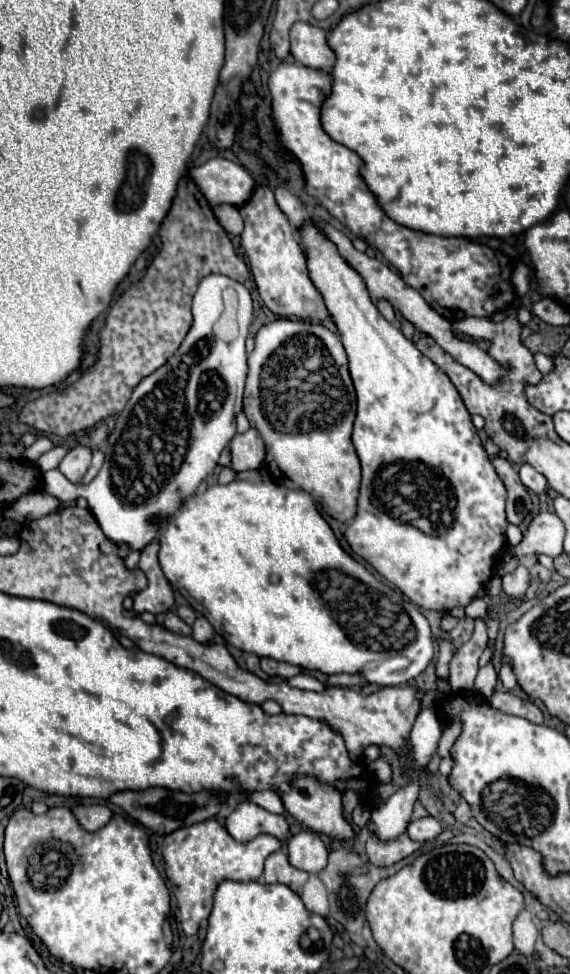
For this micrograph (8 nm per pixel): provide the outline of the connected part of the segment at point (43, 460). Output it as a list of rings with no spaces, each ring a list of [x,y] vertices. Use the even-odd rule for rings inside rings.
[[[55,446],[53,450],[49,450],[49,452],[45,452],[43,456],[39,456],[39,460],[35,462],[35,466],[37,466],[41,472],[47,472],[47,470],[51,470],[51,468],[57,468],[57,464],[59,464],[61,458],[65,456],[65,452],[67,452],[67,448]]]

